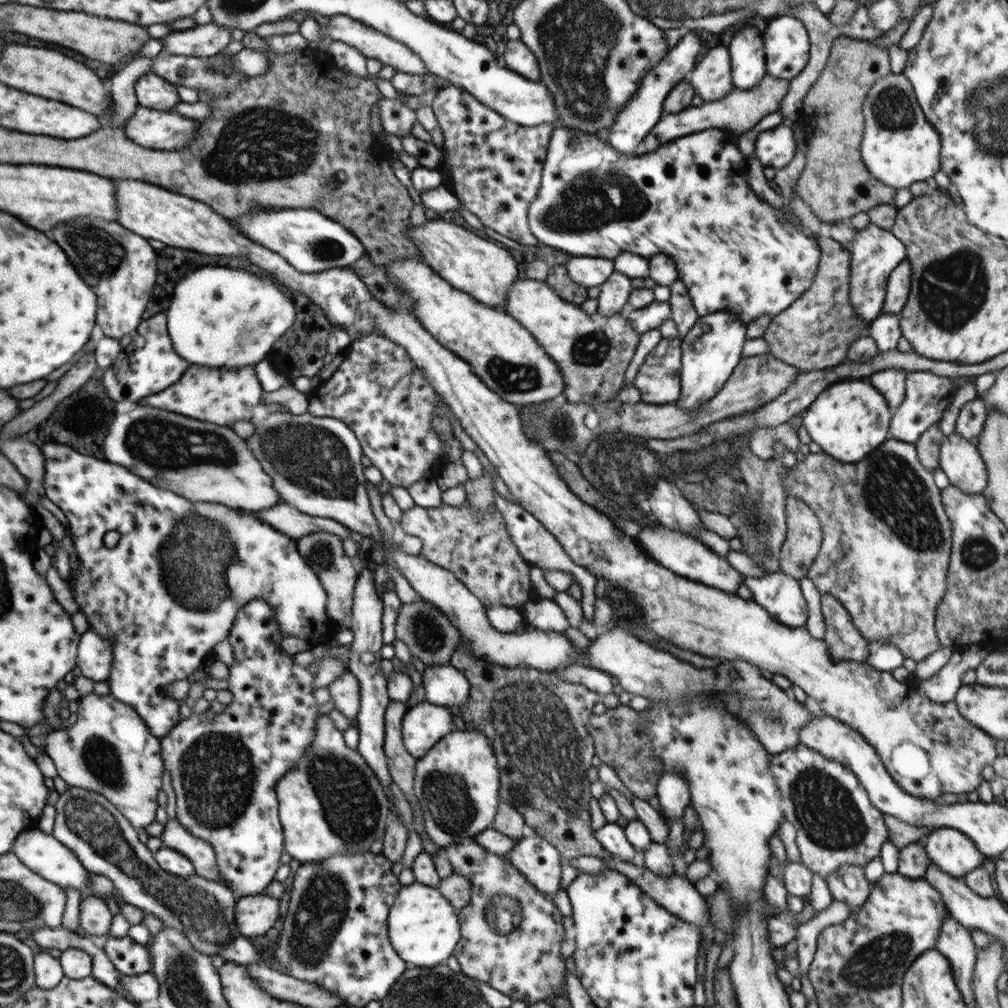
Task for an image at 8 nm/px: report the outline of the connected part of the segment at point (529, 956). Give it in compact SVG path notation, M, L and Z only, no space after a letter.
M467 840L460 843L449 845L445 850L445 857L450 861L453 872L467 878L470 881L472 892L469 903L466 907L458 911L458 920L461 926L460 942L454 949L454 957L460 964L461 972L468 977L484 984L488 984L490 988L494 988L503 992L512 1001L522 1001L527 1007L530 1007L538 1002L546 1003L554 1007L554 997L557 994L563 994L567 997L566 988L566 968L565 962L560 956L560 947L562 947L562 938L565 936L566 930L562 920L564 917L560 910L554 905L554 901L548 898L545 894L541 893L530 881L520 872L508 859L498 856L493 852L488 852L481 844L476 841Z

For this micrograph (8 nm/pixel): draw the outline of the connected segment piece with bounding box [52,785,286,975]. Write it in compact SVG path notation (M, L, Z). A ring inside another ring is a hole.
M68 785L55 803L56 819L52 832L62 844L73 849L86 870L107 876L134 915L151 912L167 927L182 931L194 948L206 956L219 955L240 965L266 965L286 975L278 962L270 962L256 952L249 938L239 933L235 923L233 890L224 883L202 876L176 876L162 870L154 853L140 842L138 830L100 793Z

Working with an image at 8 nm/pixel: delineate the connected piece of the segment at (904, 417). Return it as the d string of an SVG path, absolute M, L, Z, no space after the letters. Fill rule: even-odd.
M907 371L905 397L895 408L889 432L895 439L915 443L923 432L930 427L939 425L944 412L952 404L952 387L954 383L948 377L938 376L926 371Z

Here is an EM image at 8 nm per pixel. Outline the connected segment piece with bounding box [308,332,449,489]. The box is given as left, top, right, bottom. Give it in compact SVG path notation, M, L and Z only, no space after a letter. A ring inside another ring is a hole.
M369 332L360 340L351 343L344 353L344 361L337 367L324 385L313 387L308 393L308 412L317 417L332 417L347 424L357 436L363 455L370 459L392 487L410 489L420 480L436 477L448 463L443 442L432 429L431 420L438 416L434 387L407 355L405 348L388 340L379 332Z

